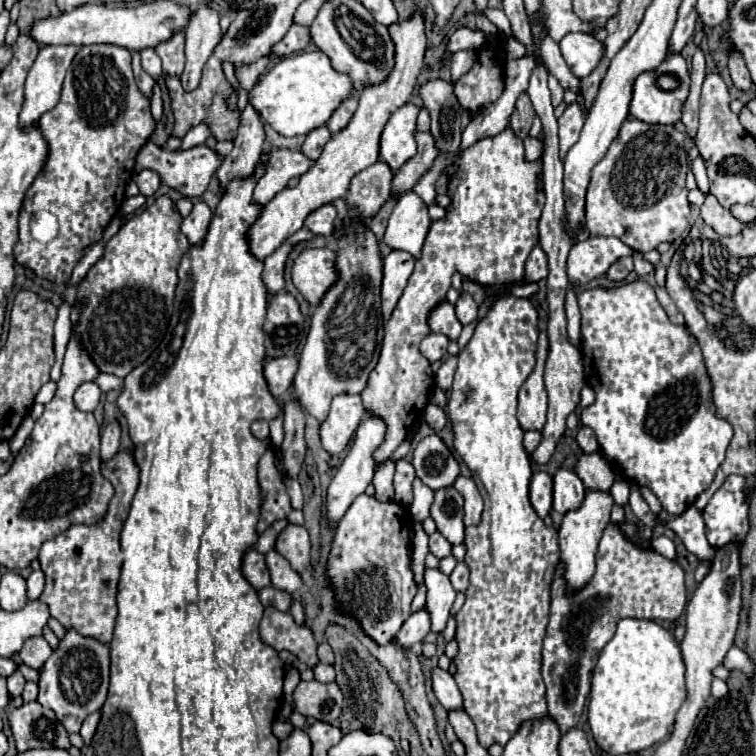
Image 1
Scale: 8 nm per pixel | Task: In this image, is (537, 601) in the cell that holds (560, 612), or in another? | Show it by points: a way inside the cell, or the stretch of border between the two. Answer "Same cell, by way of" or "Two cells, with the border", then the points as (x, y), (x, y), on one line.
Two cells, with the border (546, 691), (541, 673), (541, 651), (549, 622), (551, 585), (557, 574), (557, 567), (561, 563)

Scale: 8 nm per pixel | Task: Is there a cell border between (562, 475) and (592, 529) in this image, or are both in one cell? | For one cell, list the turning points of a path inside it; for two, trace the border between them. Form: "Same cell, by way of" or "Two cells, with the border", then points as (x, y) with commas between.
Two cells, with the border (564, 515), (580, 508), (587, 491)

